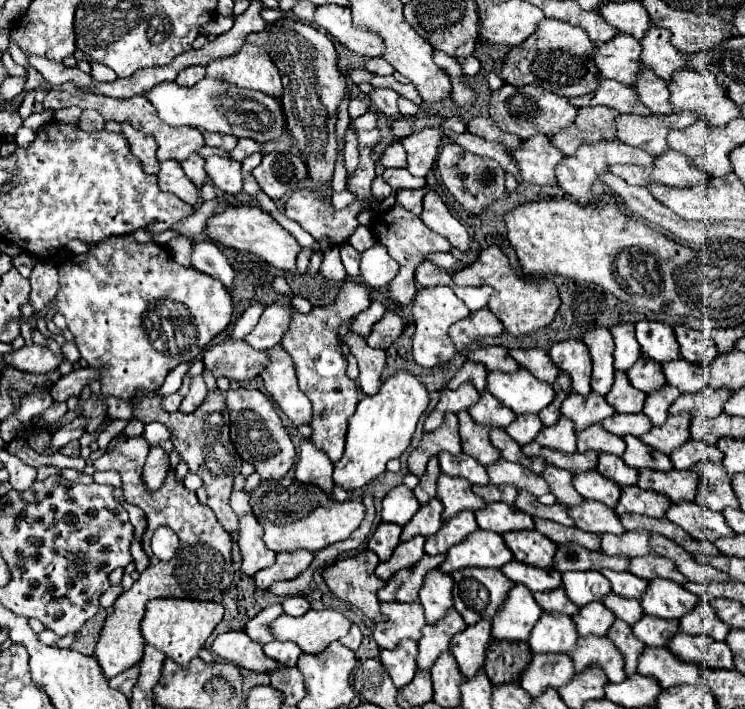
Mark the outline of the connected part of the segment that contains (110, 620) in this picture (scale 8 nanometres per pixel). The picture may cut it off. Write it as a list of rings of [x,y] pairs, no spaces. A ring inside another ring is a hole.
[[[142,436],[129,437],[121,440],[111,452],[103,454],[99,460],[93,462],[95,470],[117,470],[121,474],[123,482],[123,494],[125,500],[133,506],[139,506],[145,512],[147,528],[143,534],[143,550],[147,552],[151,564],[147,570],[139,576],[139,580],[123,592],[115,604],[113,612],[105,618],[105,624],[101,628],[97,646],[95,646],[95,658],[99,662],[101,672],[107,680],[117,676],[119,672],[137,666],[143,656],[143,636],[139,622],[145,614],[147,600],[153,598],[191,598],[191,600],[219,600],[219,596],[227,590],[231,584],[229,566],[231,566],[231,534],[217,522],[213,510],[209,506],[199,504],[197,496],[189,490],[185,490],[183,482],[177,480],[175,470],[169,468],[165,482],[159,490],[149,490],[141,480],[141,470],[145,464],[150,446]],[[159,526],[169,526],[179,536],[179,550],[169,562],[161,562],[155,558],[151,550],[151,536]]]

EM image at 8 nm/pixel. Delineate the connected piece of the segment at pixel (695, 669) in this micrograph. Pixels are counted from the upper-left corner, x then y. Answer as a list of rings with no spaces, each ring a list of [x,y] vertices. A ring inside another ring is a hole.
[[[643,648],[639,656],[639,674],[653,676],[661,688],[677,684],[695,684],[699,680],[699,666],[679,660],[667,648]]]

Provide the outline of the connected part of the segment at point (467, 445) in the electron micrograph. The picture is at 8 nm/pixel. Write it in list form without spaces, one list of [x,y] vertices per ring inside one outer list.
[[[461,410],[459,414],[459,424],[461,424],[461,446],[463,452],[469,456],[475,456],[483,466],[497,462],[501,456],[497,448],[489,440],[489,426],[473,422],[467,410]]]

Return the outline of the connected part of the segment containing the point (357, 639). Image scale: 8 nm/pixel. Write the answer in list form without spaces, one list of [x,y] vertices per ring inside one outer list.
[[[353,624],[353,626],[349,628],[349,634],[341,638],[341,644],[345,644],[345,646],[351,648],[351,650],[357,650],[357,648],[359,648],[359,644],[361,644],[361,630],[357,628],[357,624]]]

